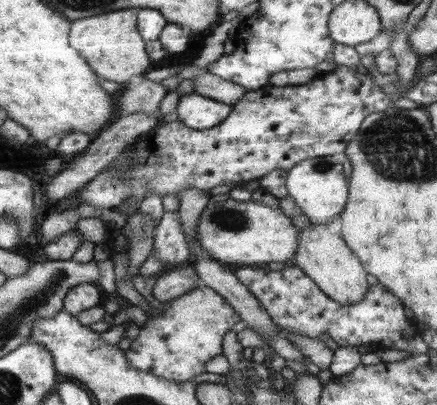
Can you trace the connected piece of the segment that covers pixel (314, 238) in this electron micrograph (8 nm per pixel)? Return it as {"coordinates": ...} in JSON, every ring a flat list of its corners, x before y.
{"coordinates":[[310,224,305,230,300,229,299,248,294,256,294,266,303,269,338,304,356,304,365,299,371,286,366,280,368,274,365,268,362,268,362,262,350,252,346,244,343,237,330,232,326,224]]}

